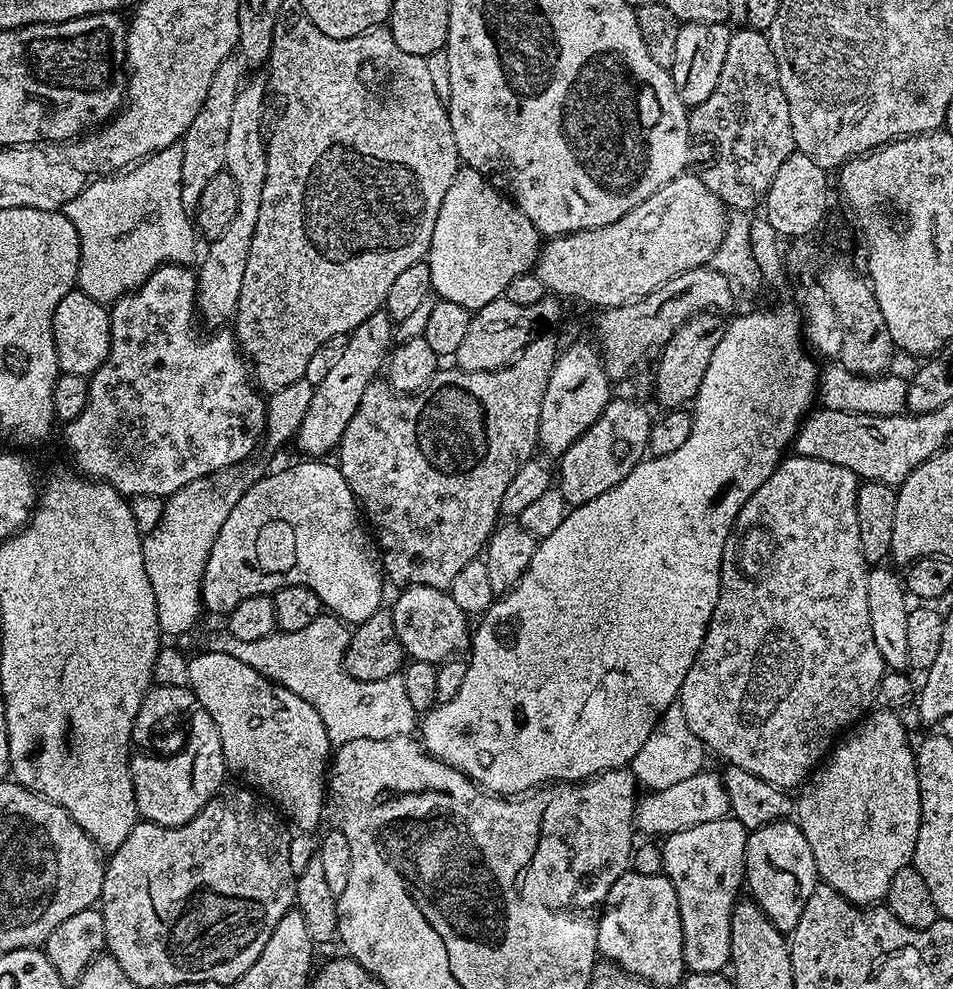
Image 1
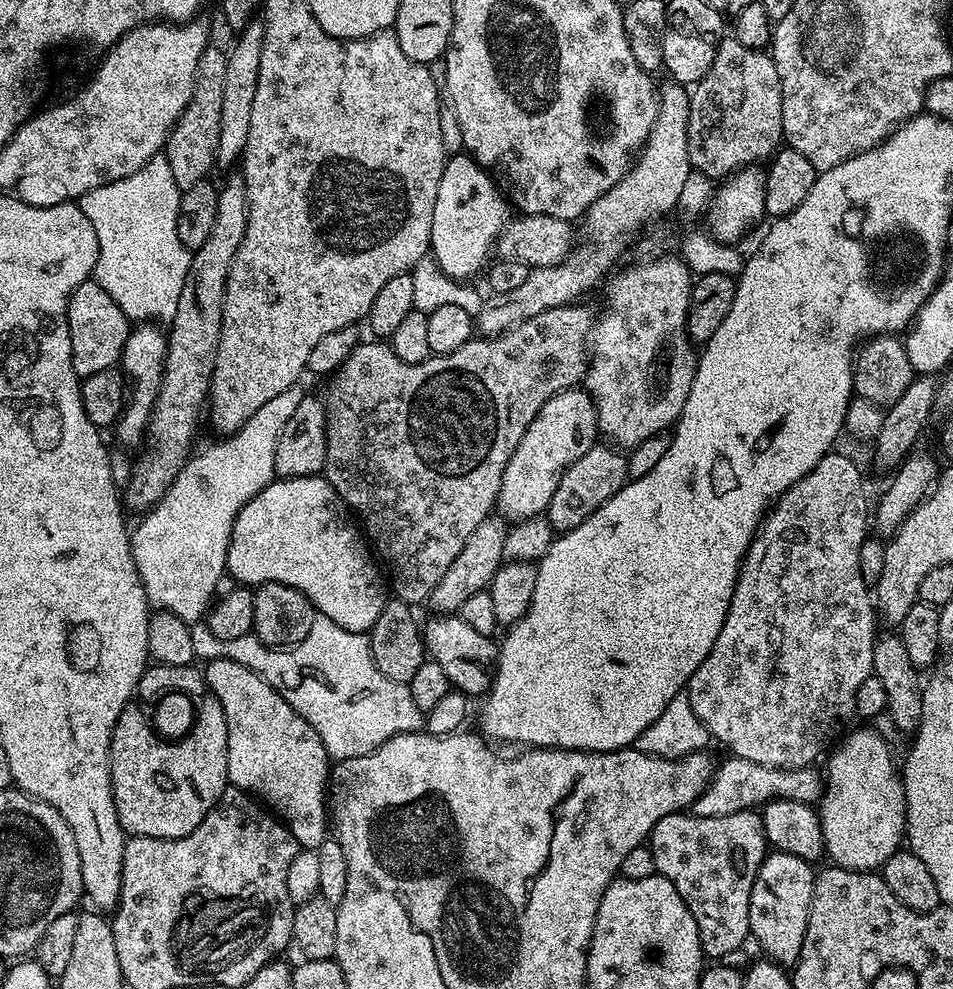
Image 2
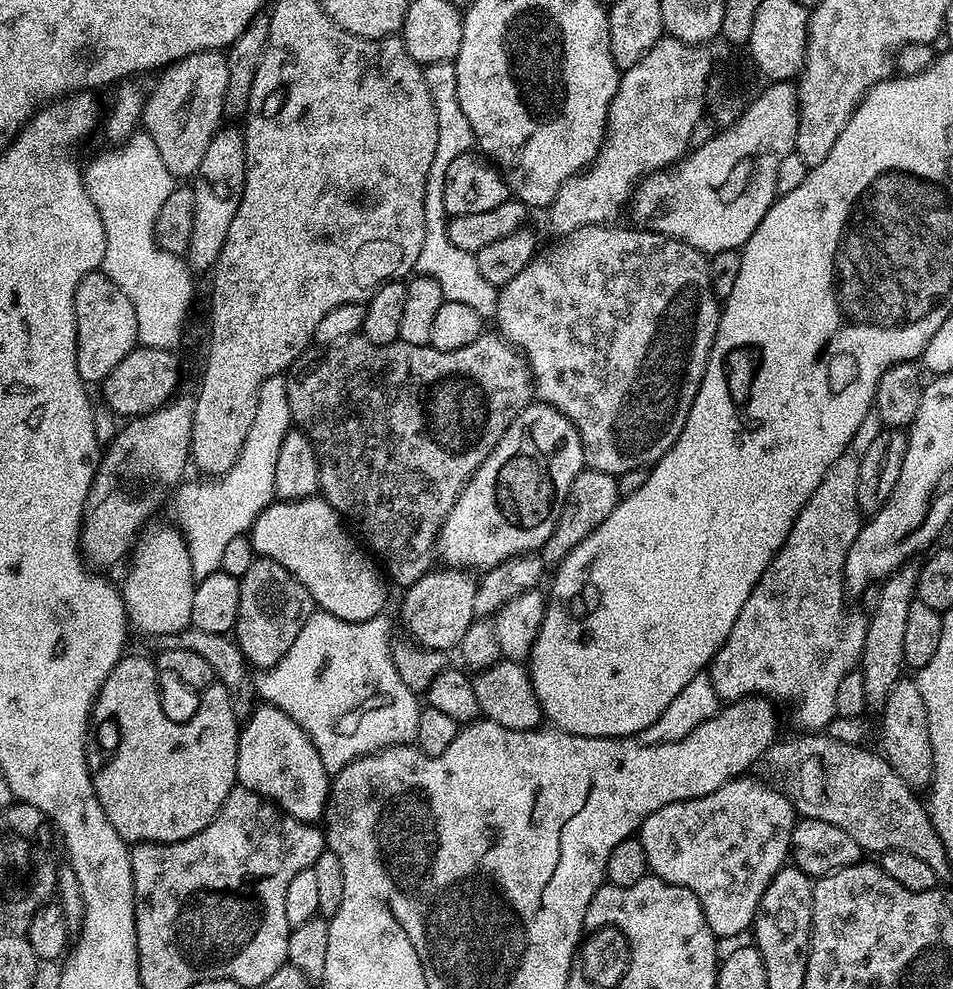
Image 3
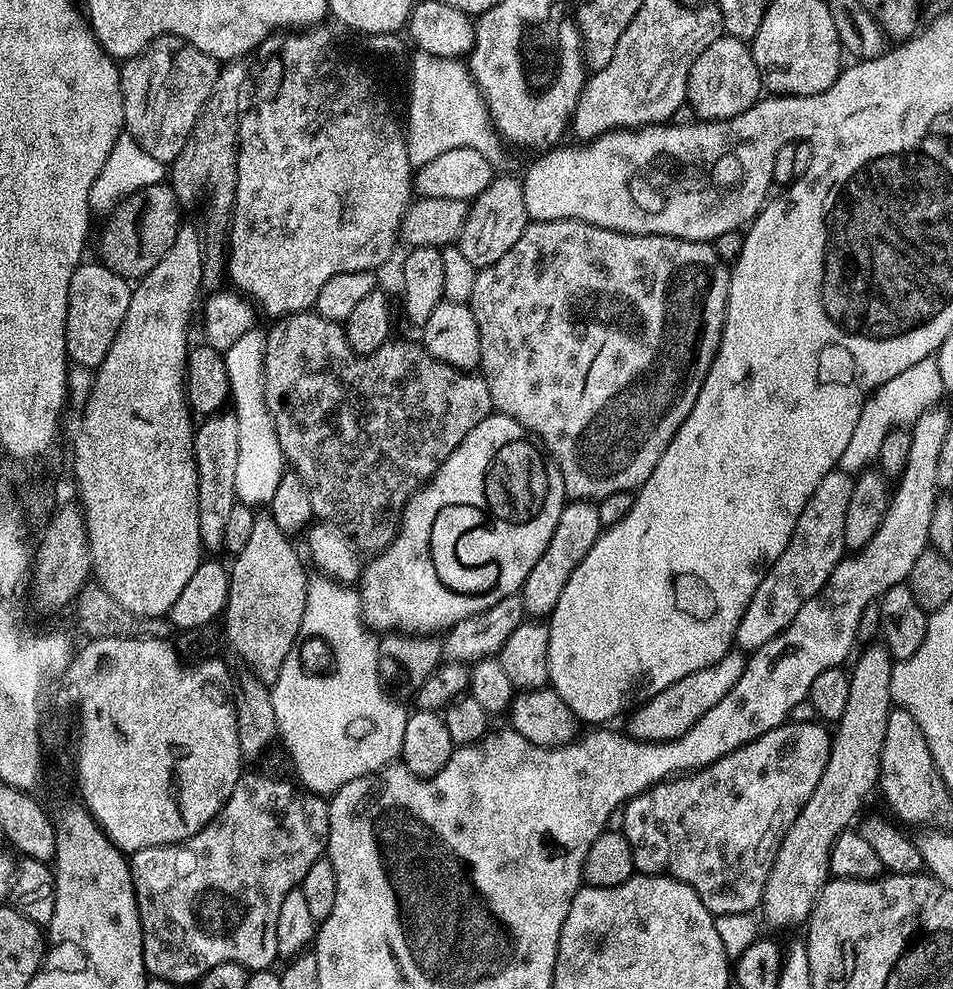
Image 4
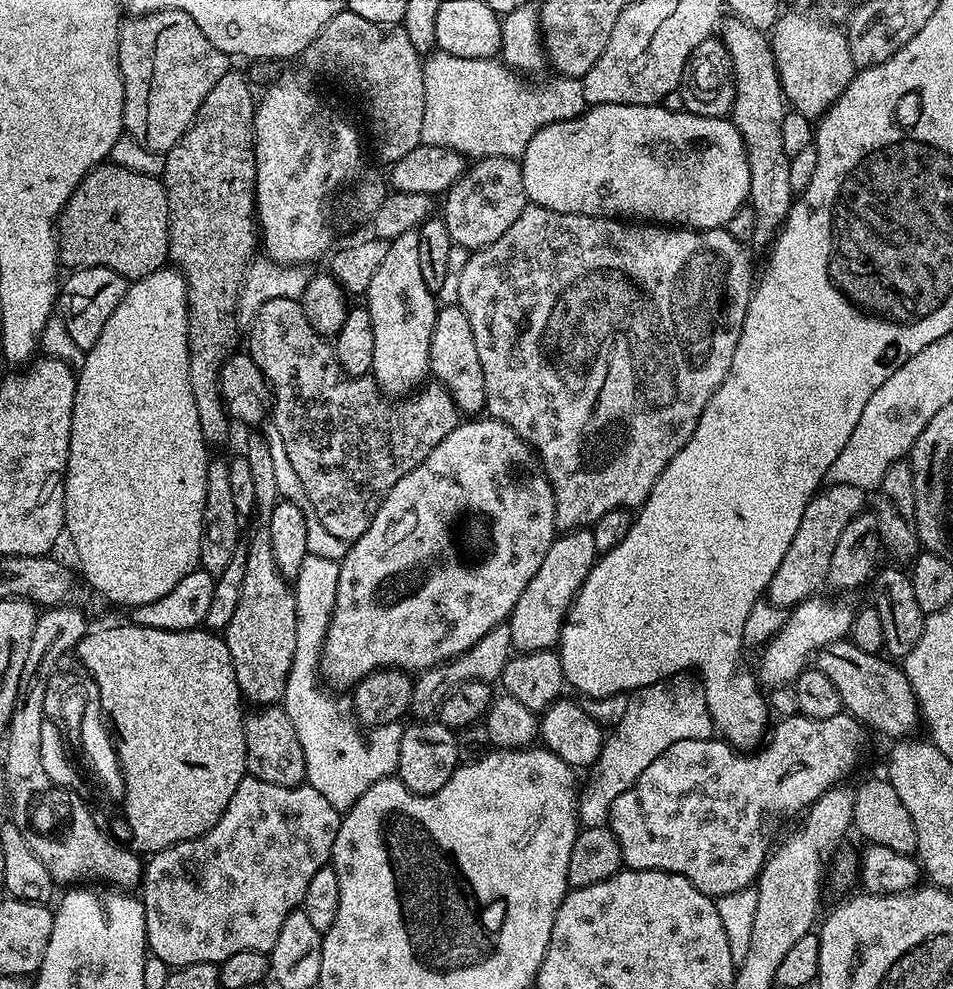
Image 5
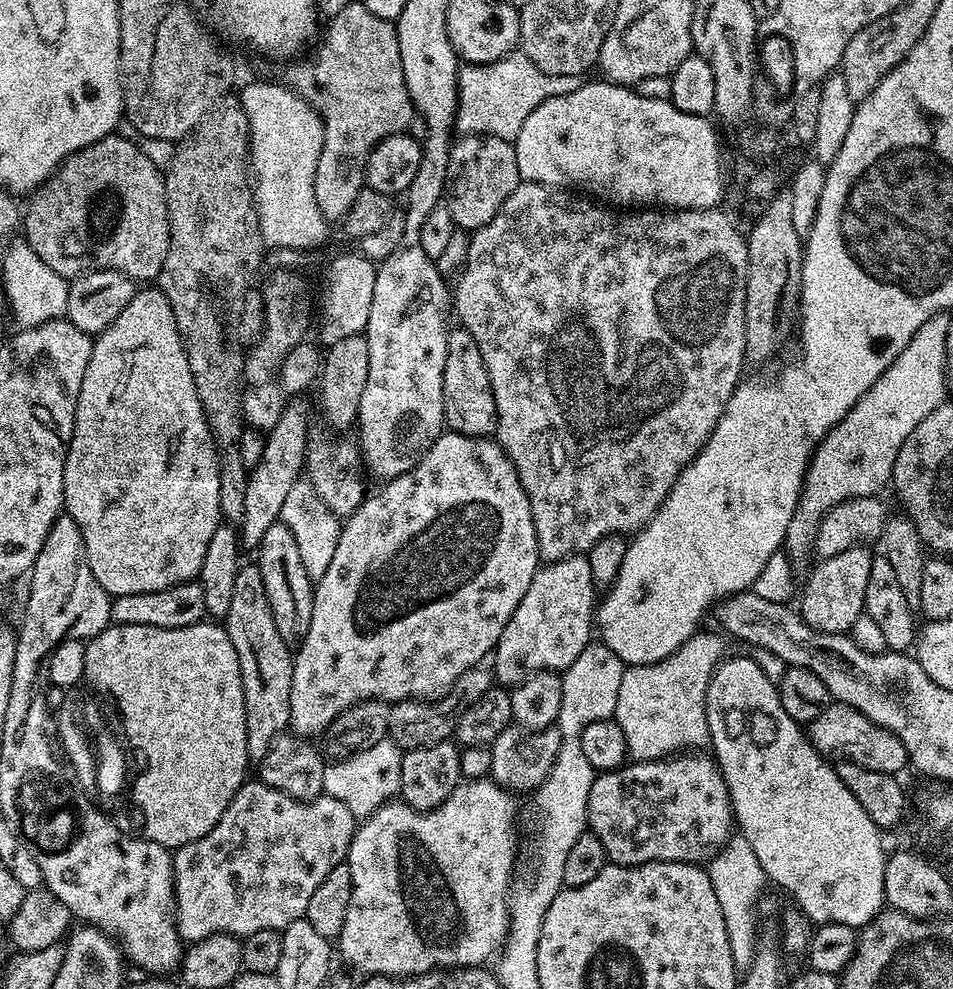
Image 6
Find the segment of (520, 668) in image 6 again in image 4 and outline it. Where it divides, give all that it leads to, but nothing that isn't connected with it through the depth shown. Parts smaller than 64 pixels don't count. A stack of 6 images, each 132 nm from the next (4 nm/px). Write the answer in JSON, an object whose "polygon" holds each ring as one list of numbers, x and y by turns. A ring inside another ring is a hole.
{"polygon":[[574,500,565,503,562,514,558,518,558,526,554,526,554,534,538,562,534,562,534,570,526,578,522,589,524,611,532,618,548,618,558,606,558,598,566,590,566,582,594,546,600,536,602,525,599,520,598,507,591,500]]}

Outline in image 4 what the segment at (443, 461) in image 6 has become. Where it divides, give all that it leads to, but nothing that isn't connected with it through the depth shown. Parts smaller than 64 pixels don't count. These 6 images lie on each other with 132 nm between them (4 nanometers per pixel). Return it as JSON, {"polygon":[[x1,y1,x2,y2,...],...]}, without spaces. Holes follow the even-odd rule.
{"polygon":[[493,414,486,417,482,422,478,422,478,426,474,426,474,430,470,430,470,434,466,434,466,438,445,458,436,475,408,501,408,505,404,507,404,515,400,517,400,529,396,531,396,536,388,543,387,548,375,553,369,559,372,561,363,565,358,581,358,597,360,614,365,625,376,634,403,633,410,637,431,637,433,634,447,633,463,620,473,620,475,616,482,615,486,610,490,610,490,606,502,602,507,596,517,595,523,589,530,570,534,570,534,562,542,558,554,534,554,526,558,526,558,518,565,503,564,479,560,468,551,455,537,443,532,433,509,416],[468,583,477,584,478,588,473,592,459,592,456,589,464,588]]}

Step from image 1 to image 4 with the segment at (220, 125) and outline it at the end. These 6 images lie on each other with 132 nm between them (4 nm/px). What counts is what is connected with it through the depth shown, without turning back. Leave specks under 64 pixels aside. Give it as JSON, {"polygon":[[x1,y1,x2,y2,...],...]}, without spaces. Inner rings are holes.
{"polygon":[[165,36,156,41,151,48,145,48,139,56,133,56,131,60,123,65,120,73,120,88,124,92,124,126,127,135,133,136,142,146,142,150,146,150,146,154,150,154,153,158,158,158,164,165,171,165,172,161,178,158,178,154,184,149,189,136,196,130,196,121,200,119,204,108,208,104,208,99,212,97,213,90,216,89,216,79,220,73,221,65,214,59,209,52,203,52,191,46,182,46,182,41,178,36]]}

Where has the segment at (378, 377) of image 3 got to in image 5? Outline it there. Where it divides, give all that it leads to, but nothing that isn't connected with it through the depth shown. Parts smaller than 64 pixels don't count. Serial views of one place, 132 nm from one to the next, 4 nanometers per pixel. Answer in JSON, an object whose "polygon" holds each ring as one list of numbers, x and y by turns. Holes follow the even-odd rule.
{"polygon":[[274,298,266,301,251,318,250,327,252,329,246,332,246,340,248,336,246,352,251,356,253,362,260,367,267,387,269,389,272,387,276,391,276,401,273,404,271,401,270,404,270,420,272,418,271,423,278,430,278,434,282,434,282,446,286,446,286,454,290,458,290,463,293,464,294,471,298,474,298,479,302,481,302,490,306,490,311,515,316,516,318,522,322,522,322,526,326,526,326,530,330,530,330,534,336,535,337,538,342,538,349,542,357,540,362,534,366,534,366,530,370,526,370,522,374,518,380,503,384,501,384,495,398,481,406,478,406,474,410,474,410,470,414,470,414,466,421,464,430,454,430,450,434,450,434,446,438,446,438,442,442,442,442,438,446,438,446,434,450,434,450,430,454,430,461,424,462,413,460,407,456,405,452,395,439,382,425,383,419,390,403,398,392,399,380,391,380,387,371,375,347,376,338,362,333,341,327,335,319,333,311,325,311,322,307,320,300,300]]}

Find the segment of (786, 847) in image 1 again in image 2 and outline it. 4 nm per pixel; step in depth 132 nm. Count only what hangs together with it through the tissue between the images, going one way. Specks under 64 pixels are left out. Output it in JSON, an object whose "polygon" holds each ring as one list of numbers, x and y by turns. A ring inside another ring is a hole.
{"polygon":[[769,851,762,866,756,872,754,886,750,890,751,939,760,943,767,959,781,966,795,965,802,954,802,942,806,938,806,922,810,918,810,902,814,868,811,863,794,854]]}

